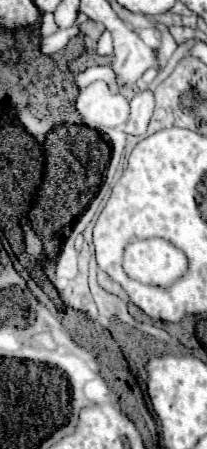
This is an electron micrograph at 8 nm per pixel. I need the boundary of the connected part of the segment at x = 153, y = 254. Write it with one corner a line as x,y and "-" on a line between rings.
162,238
134,242
124,254
126,274
152,286
170,286
186,272
186,266
186,256

